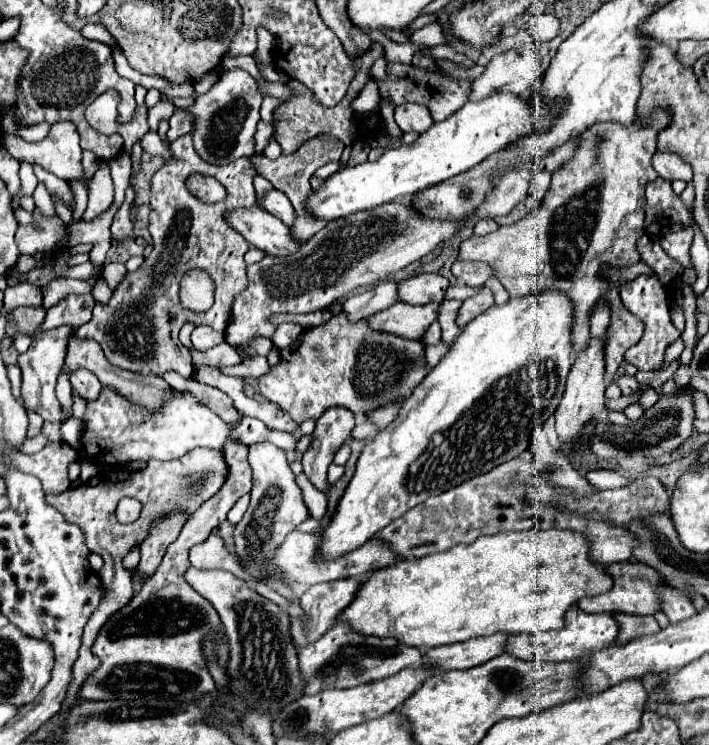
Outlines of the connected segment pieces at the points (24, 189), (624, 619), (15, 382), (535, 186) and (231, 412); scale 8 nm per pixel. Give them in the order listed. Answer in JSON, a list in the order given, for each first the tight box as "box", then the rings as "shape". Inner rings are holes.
[{"box":[13,161,38,207],"shape":[[[20,161],[20,169],[18,174],[21,180],[21,188],[18,196],[13,199],[16,207],[20,207],[19,196],[32,195],[38,184],[38,180],[33,172],[33,168],[29,163]]]},{"box":[614,614,660,644],"shape":[[[614,614],[620,624],[620,634],[616,644],[628,644],[630,640],[642,636],[642,634],[654,634],[660,630],[654,616],[634,616],[634,614]]]},{"box":[6,366,20,398],"shape":[[[6,366],[6,370],[8,370],[10,384],[12,384],[12,394],[16,398],[20,398],[20,368],[18,366]]]},{"box":[530,172,550,200],"shape":[[[538,172],[538,174],[540,174],[540,178],[532,178],[530,194],[532,194],[532,196],[536,196],[538,200],[542,200],[542,198],[544,198],[546,188],[550,186],[550,176],[546,176],[546,174],[542,174],[542,172]]]},{"box":[162,372,242,424],"shape":[[[164,372],[162,378],[176,390],[186,390],[186,392],[194,392],[194,396],[198,400],[204,400],[204,404],[208,404],[208,408],[212,408],[212,412],[216,412],[222,420],[226,420],[226,424],[234,424],[238,420],[242,420],[242,414],[234,408],[230,396],[226,396],[222,390],[200,384],[198,380],[184,380],[180,378],[176,372]]]}]

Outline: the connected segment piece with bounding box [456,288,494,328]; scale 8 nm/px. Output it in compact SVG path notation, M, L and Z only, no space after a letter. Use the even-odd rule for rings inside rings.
M482 288L480 294L468 298L462 302L462 306L458 308L458 316L456 316L456 324L462 328L466 326L472 318L476 318L478 314L482 314L486 308L490 308L494 304L492 300L492 292L488 288Z

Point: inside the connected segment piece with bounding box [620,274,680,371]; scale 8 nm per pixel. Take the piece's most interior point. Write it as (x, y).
(645, 297)

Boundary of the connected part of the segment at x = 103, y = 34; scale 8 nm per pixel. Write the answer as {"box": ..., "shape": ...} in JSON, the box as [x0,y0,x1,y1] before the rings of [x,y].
{"box":[82,22,116,46],"shape":[[[98,22],[86,24],[86,26],[82,28],[82,34],[84,34],[86,38],[90,38],[90,40],[98,40],[98,42],[104,42],[104,44],[108,44],[108,46],[116,46],[114,36],[110,36]]]}

